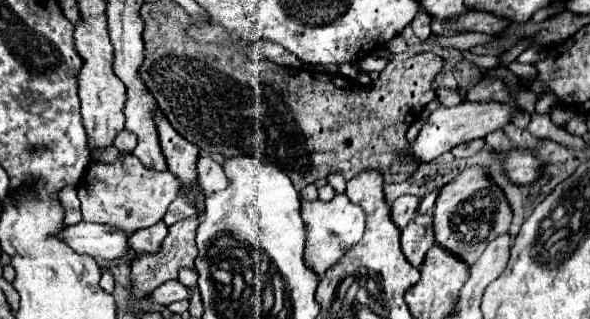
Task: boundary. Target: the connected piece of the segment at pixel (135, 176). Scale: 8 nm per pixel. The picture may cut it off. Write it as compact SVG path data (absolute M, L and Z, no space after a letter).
M123 154L111 164L91 162L77 184L77 194L81 200L81 212L85 222L117 226L127 234L133 234L141 228L149 228L163 220L165 210L177 198L177 192L179 180L169 170L147 170L133 154Z

